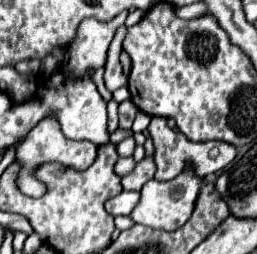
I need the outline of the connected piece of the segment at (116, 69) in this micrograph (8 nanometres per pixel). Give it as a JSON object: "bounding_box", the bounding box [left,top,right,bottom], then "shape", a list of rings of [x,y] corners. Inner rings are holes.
{"bounding_box":[104,26,126,92],"shape":[[[120,26],[110,50],[108,50],[108,60],[106,60],[106,72],[104,72],[104,80],[106,80],[106,88],[110,92],[118,90],[120,86],[126,86],[126,76],[122,74],[122,64],[120,64],[120,52],[122,52],[122,40],[126,36],[126,26]]]}

